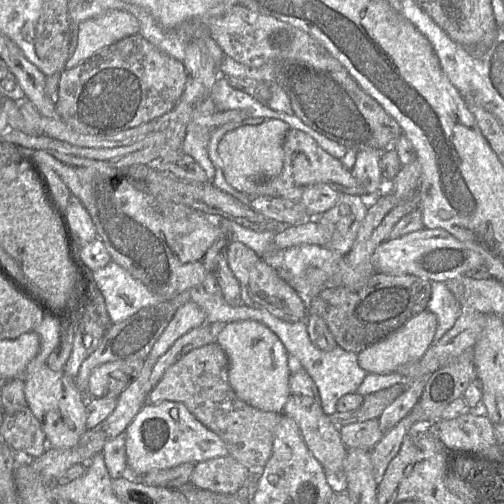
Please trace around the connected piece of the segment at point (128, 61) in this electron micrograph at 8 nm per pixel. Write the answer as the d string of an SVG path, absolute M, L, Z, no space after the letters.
M135 34L60 72L56 117L79 133L116 135L169 113L180 100L186 80L183 62Z

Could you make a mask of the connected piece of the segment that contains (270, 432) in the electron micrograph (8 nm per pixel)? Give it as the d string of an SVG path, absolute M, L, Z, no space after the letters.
M217 343L187 353L170 366L148 395L148 402L164 400L183 403L188 410L225 443L229 456L258 474L272 454L276 426L282 413L263 411L244 402L229 383L229 359Z

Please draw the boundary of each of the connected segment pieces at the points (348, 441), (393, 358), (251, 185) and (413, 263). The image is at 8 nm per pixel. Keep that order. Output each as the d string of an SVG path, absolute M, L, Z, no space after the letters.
M378 419L344 425L339 429L342 442L347 449L372 450L384 436Z
M424 310L384 339L369 346L358 354L358 364L368 373L389 374L402 366L421 359L433 344L438 320L436 314Z
M272 118L226 133L218 145L218 153L227 183L237 191L253 197L262 182L280 174L283 167L283 141L289 130L288 124Z
M424 228L396 239L383 241L372 256L375 273L411 274L431 282L446 282L484 267L481 255L443 229Z

